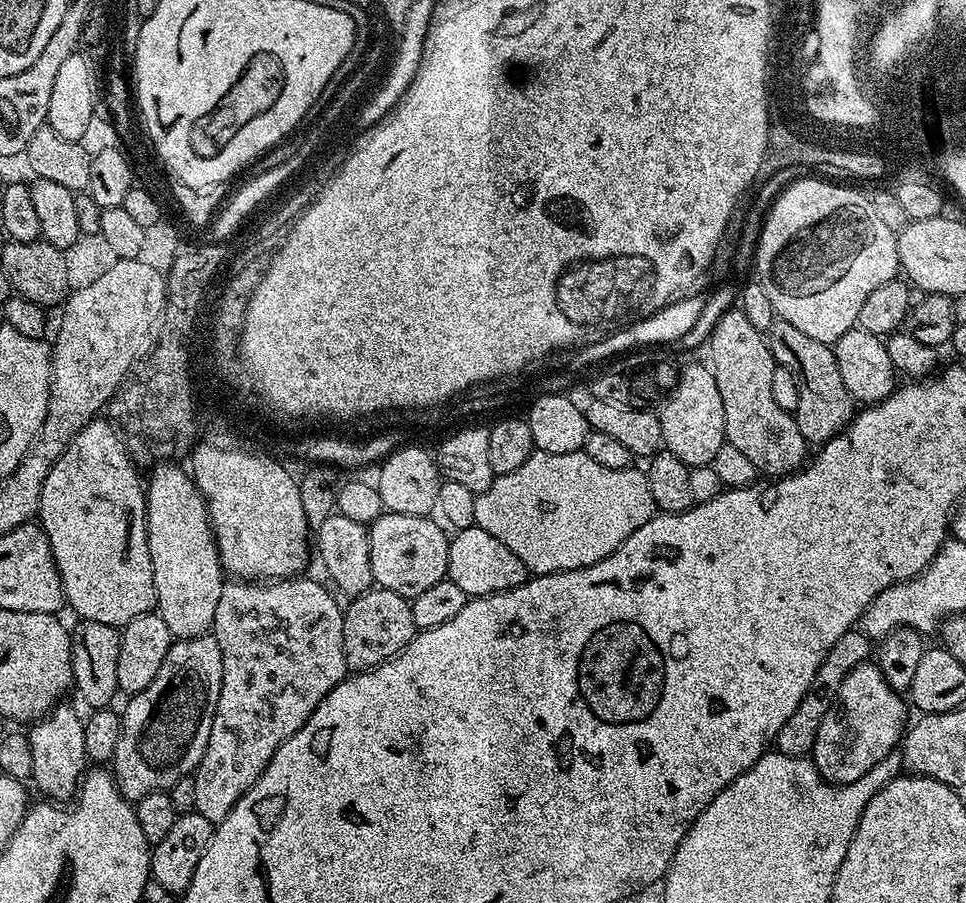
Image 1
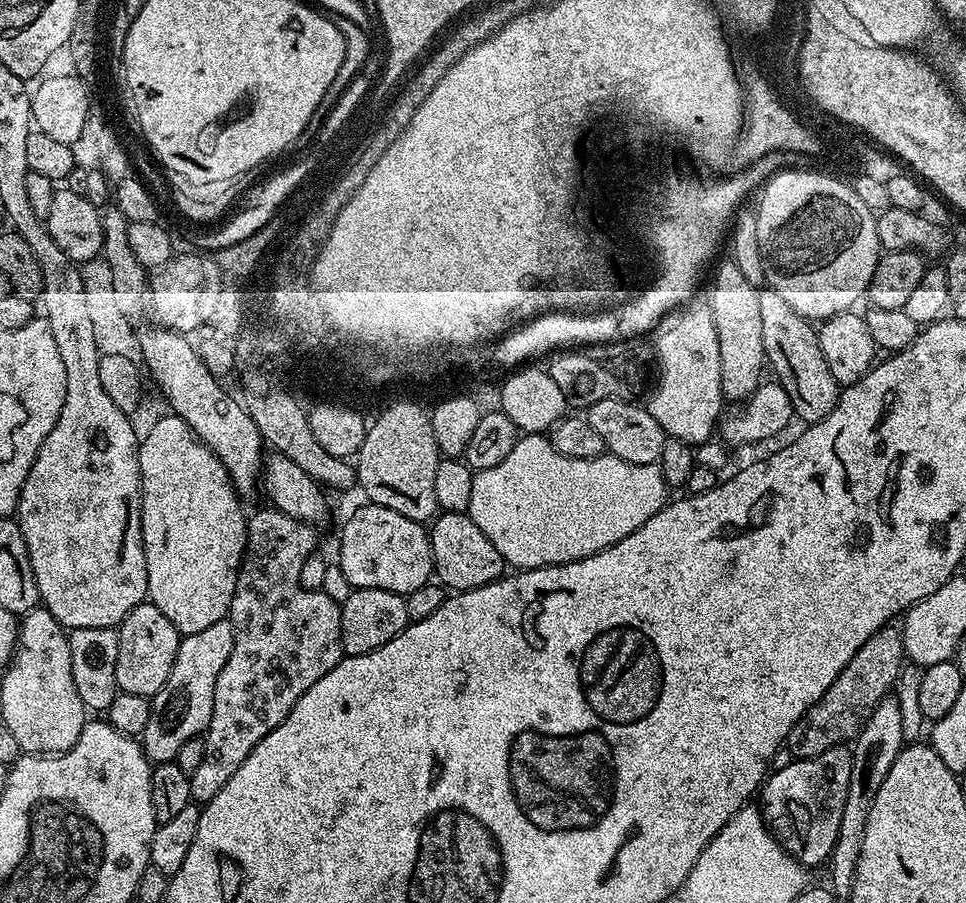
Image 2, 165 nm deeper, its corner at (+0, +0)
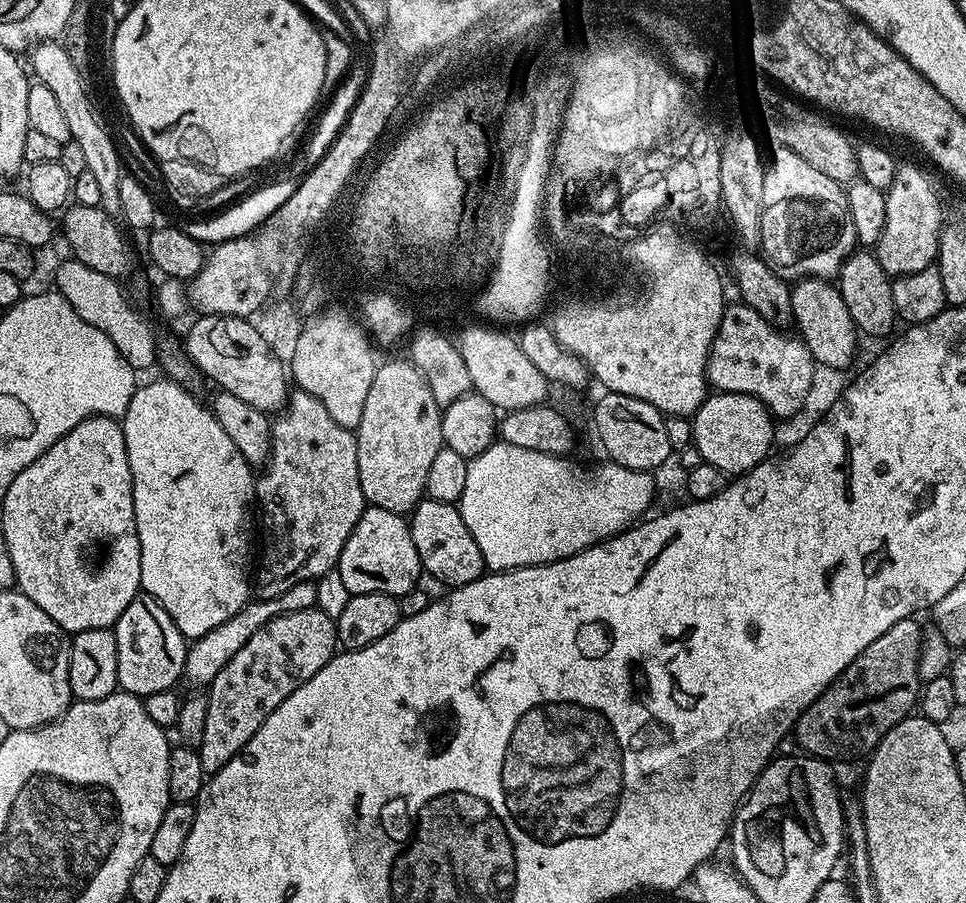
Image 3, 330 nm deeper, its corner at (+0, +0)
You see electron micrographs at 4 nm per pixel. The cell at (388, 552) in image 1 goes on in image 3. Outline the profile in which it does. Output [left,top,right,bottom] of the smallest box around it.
[335,507,422,598]

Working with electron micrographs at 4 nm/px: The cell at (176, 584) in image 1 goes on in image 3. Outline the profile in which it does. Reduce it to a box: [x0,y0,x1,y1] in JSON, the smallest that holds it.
[122,379,257,641]

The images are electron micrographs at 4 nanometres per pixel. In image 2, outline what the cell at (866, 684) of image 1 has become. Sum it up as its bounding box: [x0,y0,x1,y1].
[758,746,852,865]

